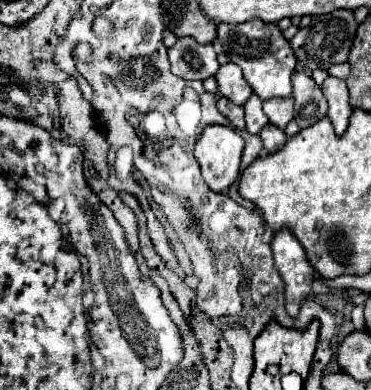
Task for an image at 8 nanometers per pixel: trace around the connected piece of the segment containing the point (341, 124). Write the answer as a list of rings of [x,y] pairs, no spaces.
[[[327,77],[325,83],[323,83],[323,93],[325,93],[325,99],[329,103],[329,113],[327,117],[331,119],[333,127],[335,127],[335,133],[341,137],[349,125],[349,117],[353,113],[351,105],[349,105],[349,91],[347,91],[347,85],[343,79],[337,79],[337,77]]]

